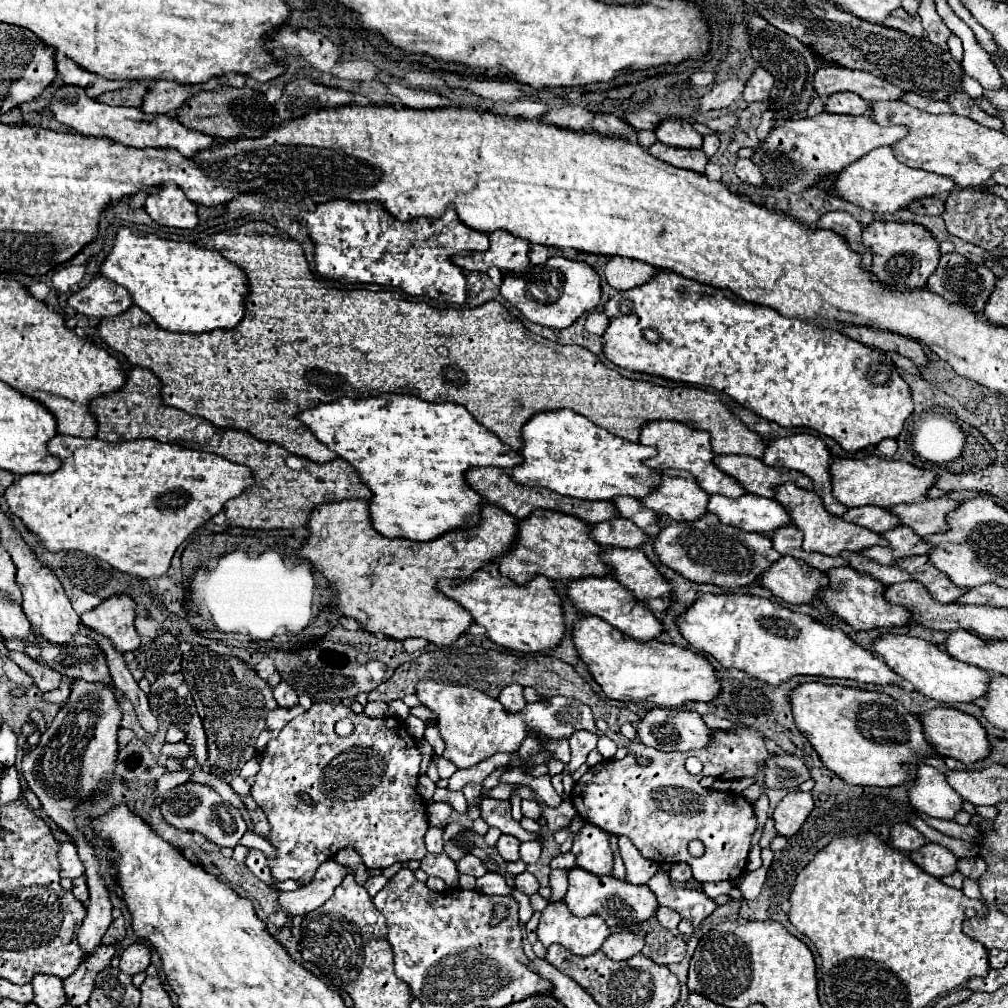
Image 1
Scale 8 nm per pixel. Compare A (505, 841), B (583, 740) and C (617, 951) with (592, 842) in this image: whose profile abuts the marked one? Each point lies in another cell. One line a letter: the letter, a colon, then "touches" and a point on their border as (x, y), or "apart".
A: apart
B: apart
C: apart

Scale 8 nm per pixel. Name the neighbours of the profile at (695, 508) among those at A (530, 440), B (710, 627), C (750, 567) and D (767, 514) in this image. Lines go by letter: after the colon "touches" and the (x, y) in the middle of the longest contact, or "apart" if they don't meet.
A: touches (656, 488)
B: apart
C: touches (682, 520)
D: touches (708, 504)

